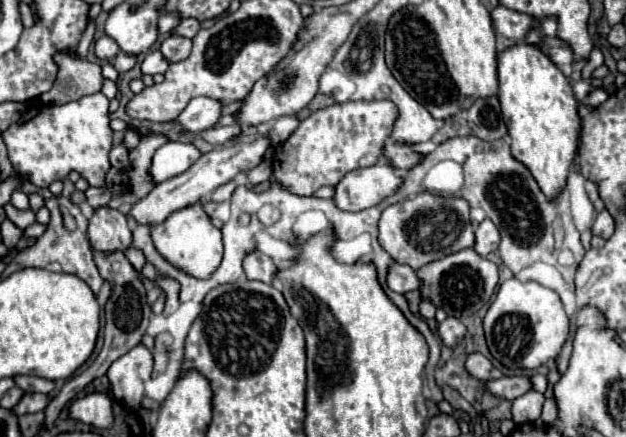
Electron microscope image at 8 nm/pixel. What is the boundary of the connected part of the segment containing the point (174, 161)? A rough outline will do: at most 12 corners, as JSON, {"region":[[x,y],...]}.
{"region":[[169,141],[155,151],[149,175],[165,181],[187,171],[201,153]]}

